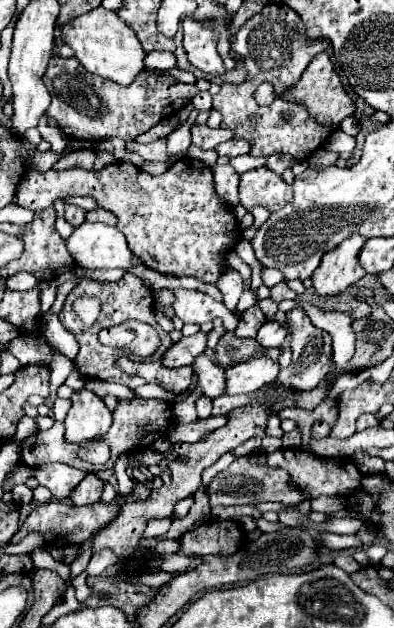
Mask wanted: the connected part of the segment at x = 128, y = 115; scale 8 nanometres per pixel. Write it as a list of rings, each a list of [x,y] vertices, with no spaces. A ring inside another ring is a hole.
[[[53,57],[45,73],[45,85],[51,93],[51,105],[47,115],[53,117],[59,129],[68,139],[101,141],[105,137],[121,137],[123,141],[133,141],[137,135],[147,133],[163,117],[181,111],[199,93],[195,85],[187,85],[169,75],[169,85],[163,75],[143,71],[131,85],[123,87],[115,81],[95,77],[87,71],[73,73],[71,65],[79,65],[77,59]]]

